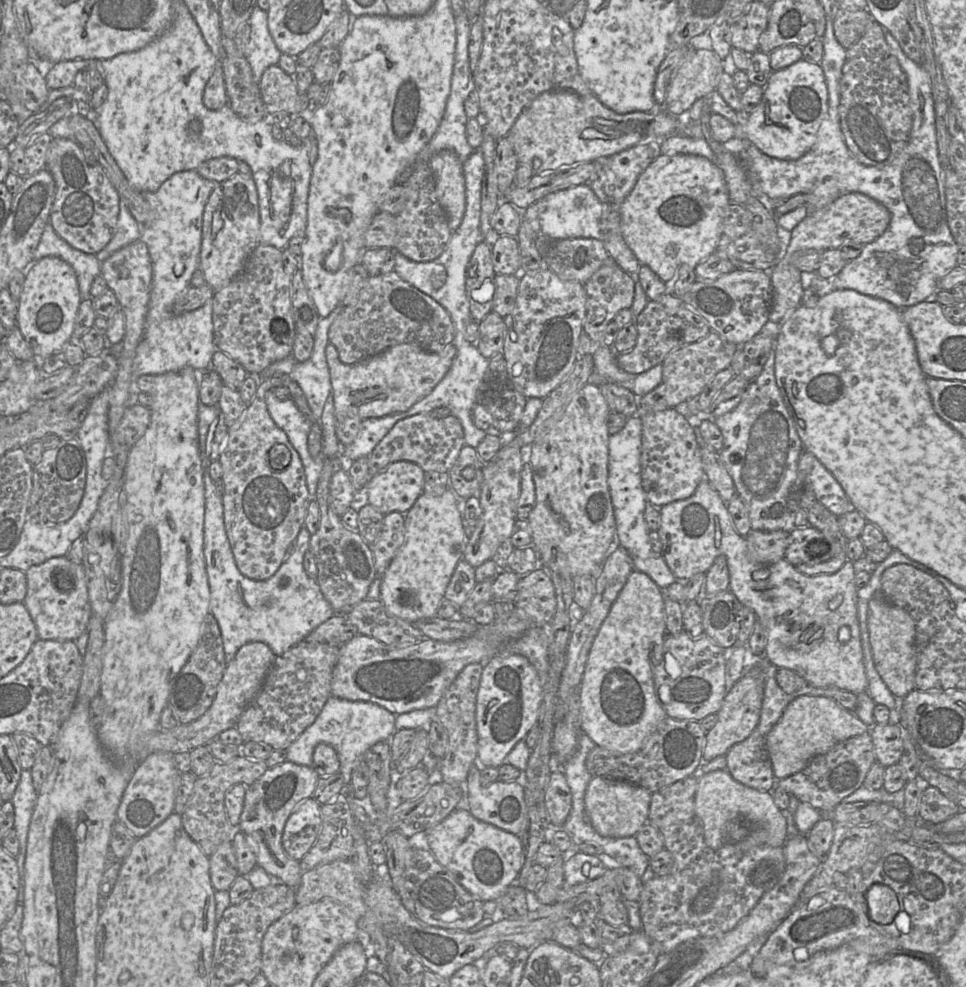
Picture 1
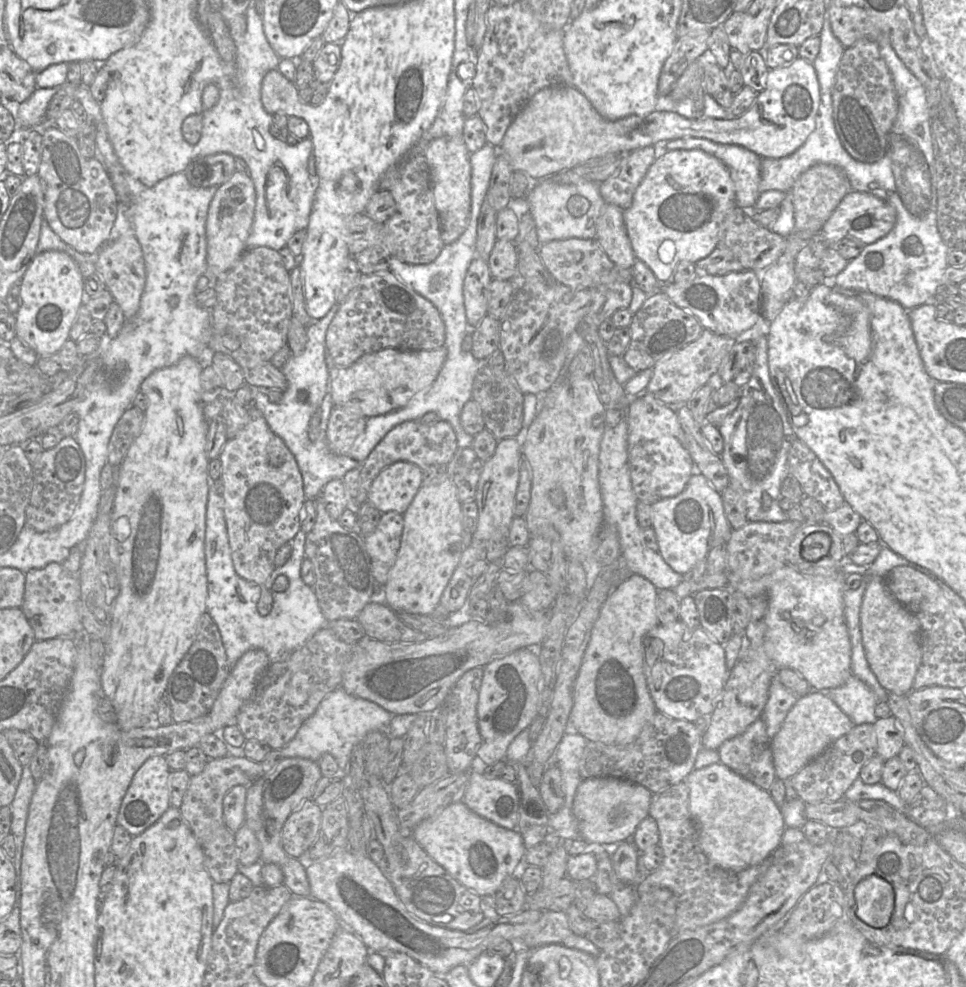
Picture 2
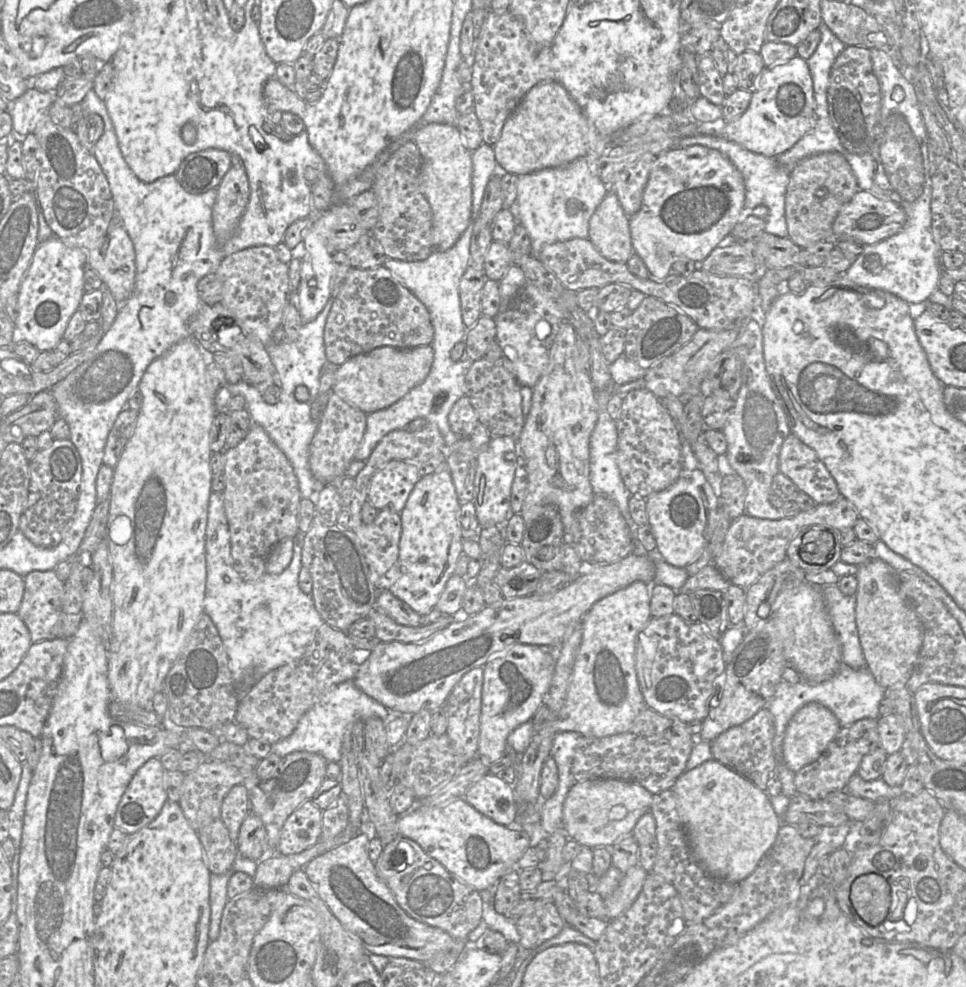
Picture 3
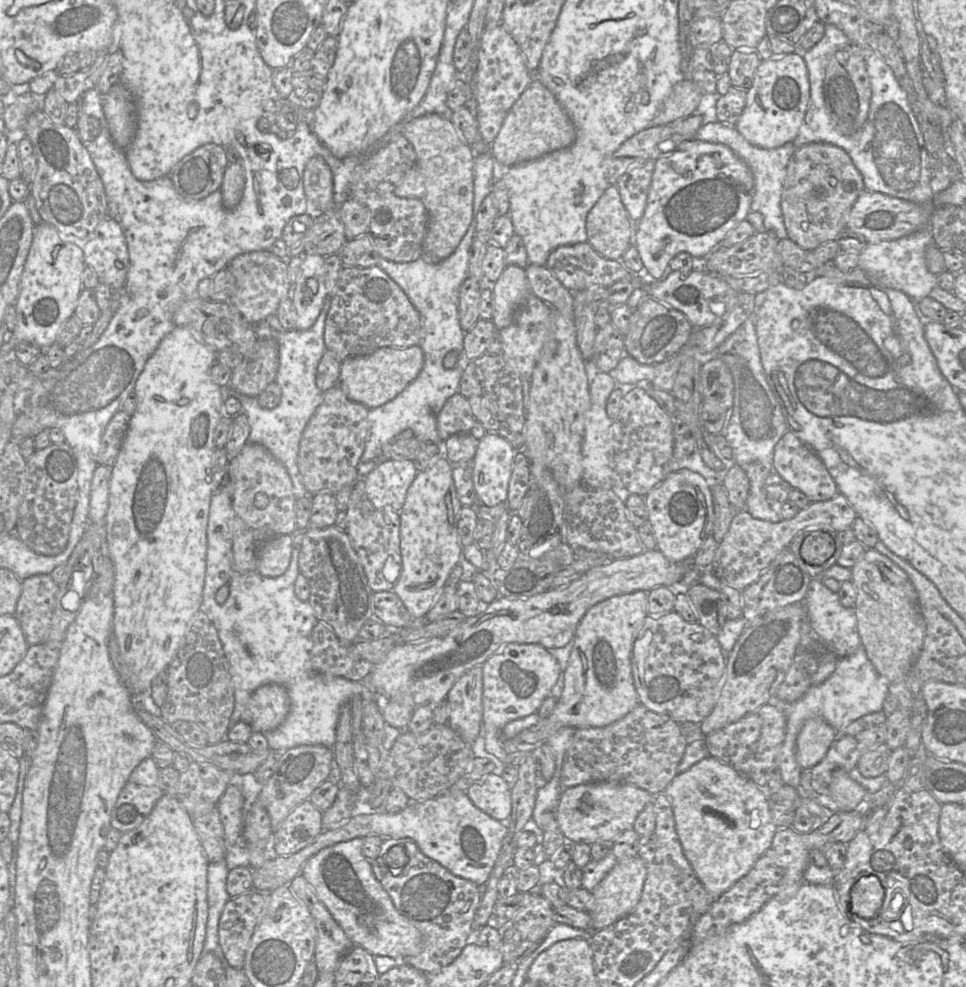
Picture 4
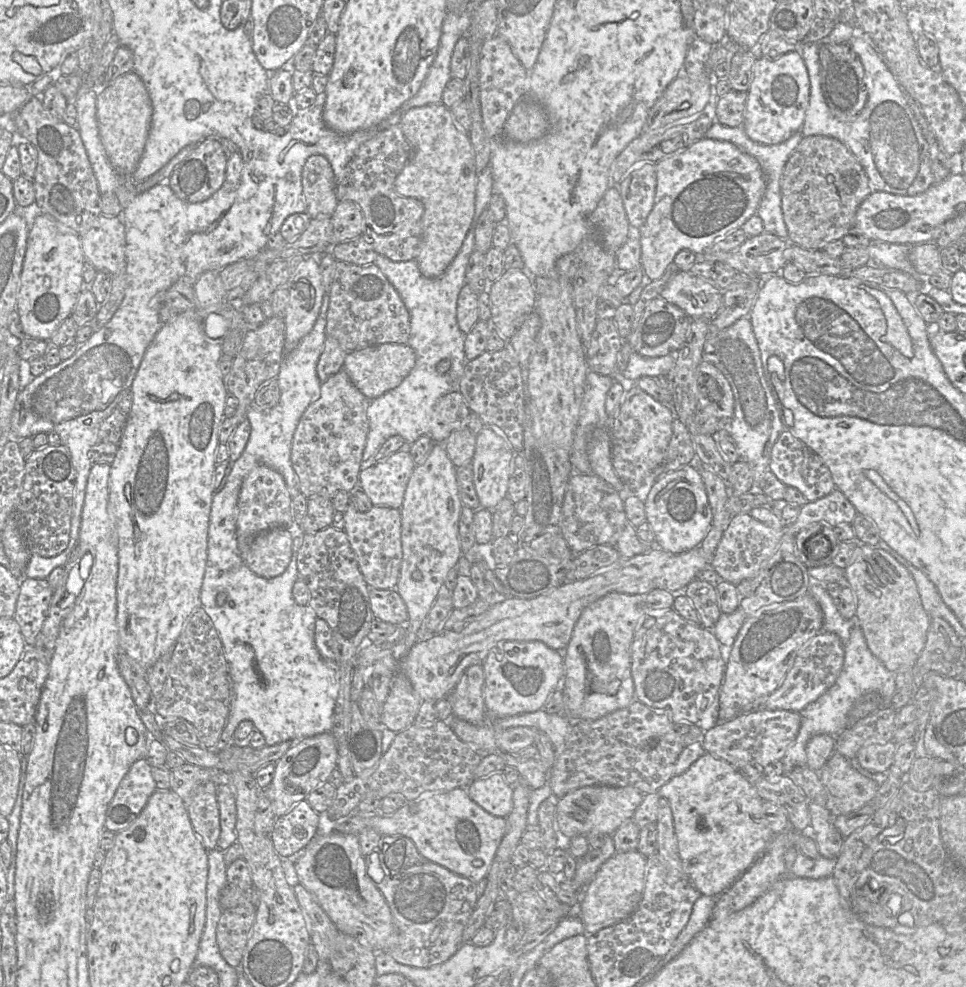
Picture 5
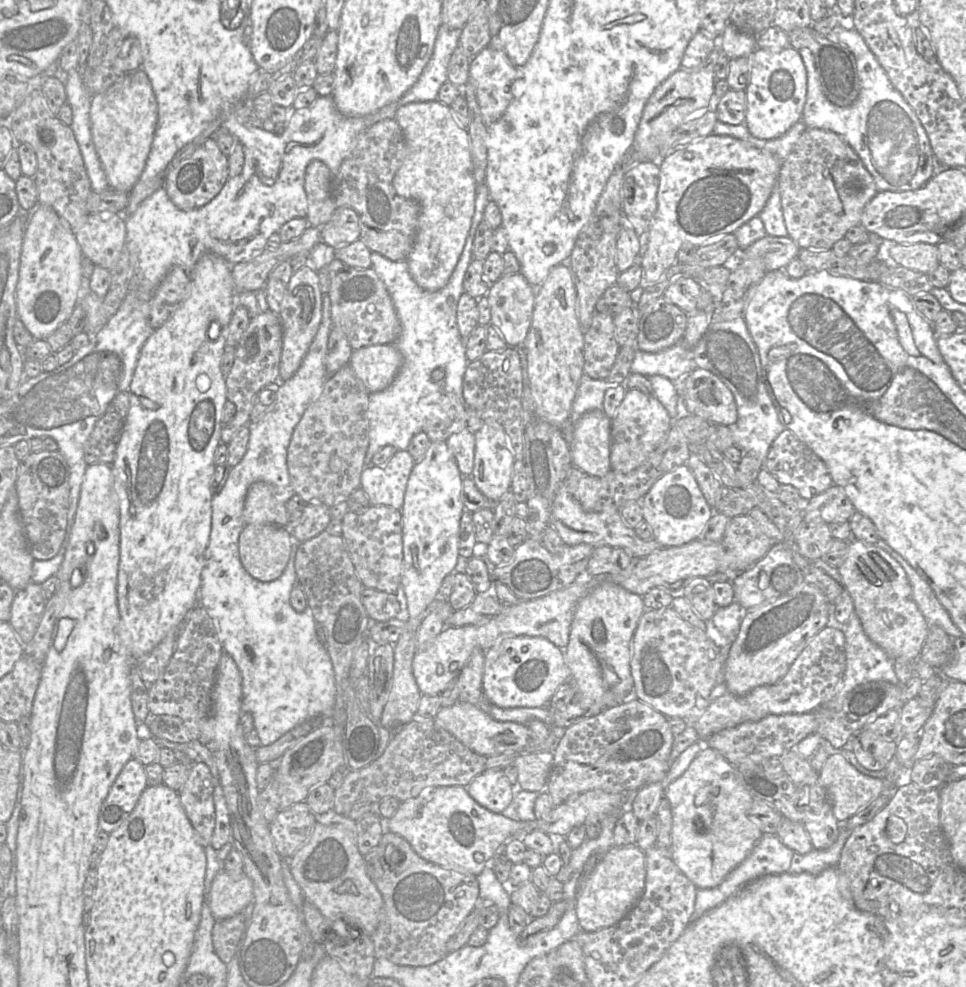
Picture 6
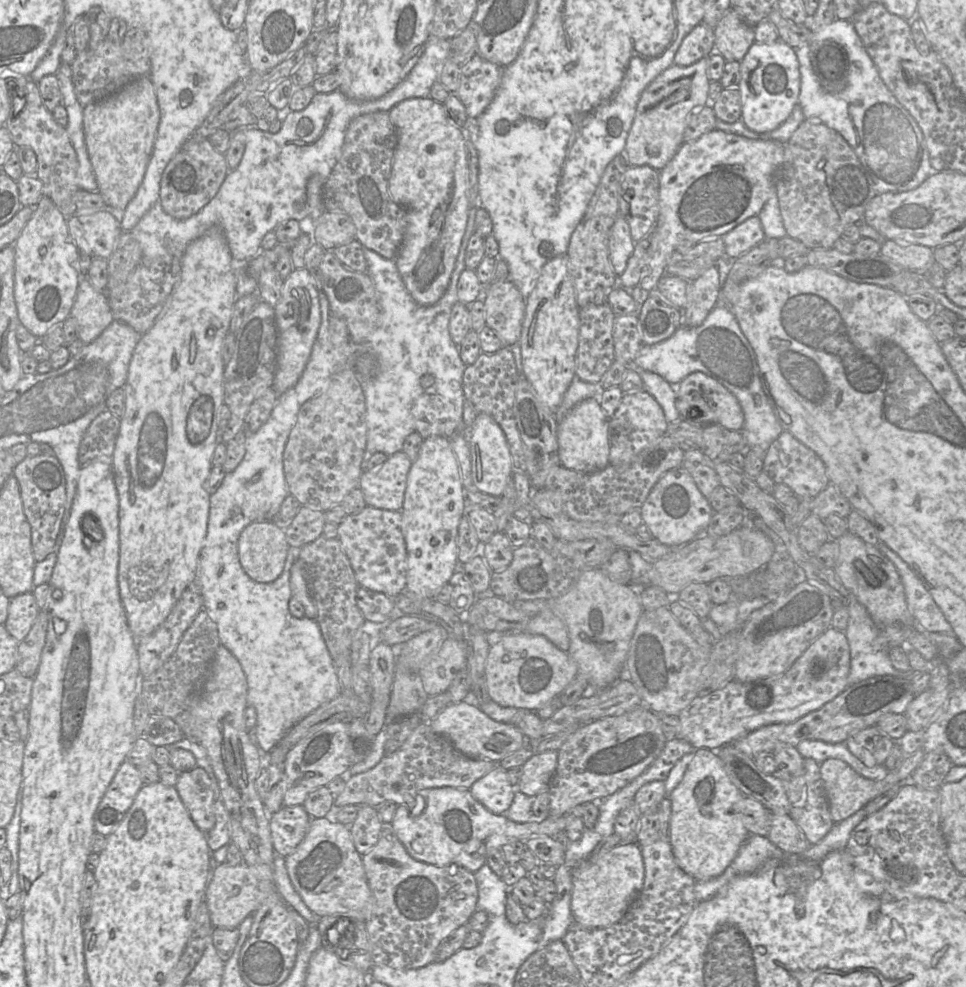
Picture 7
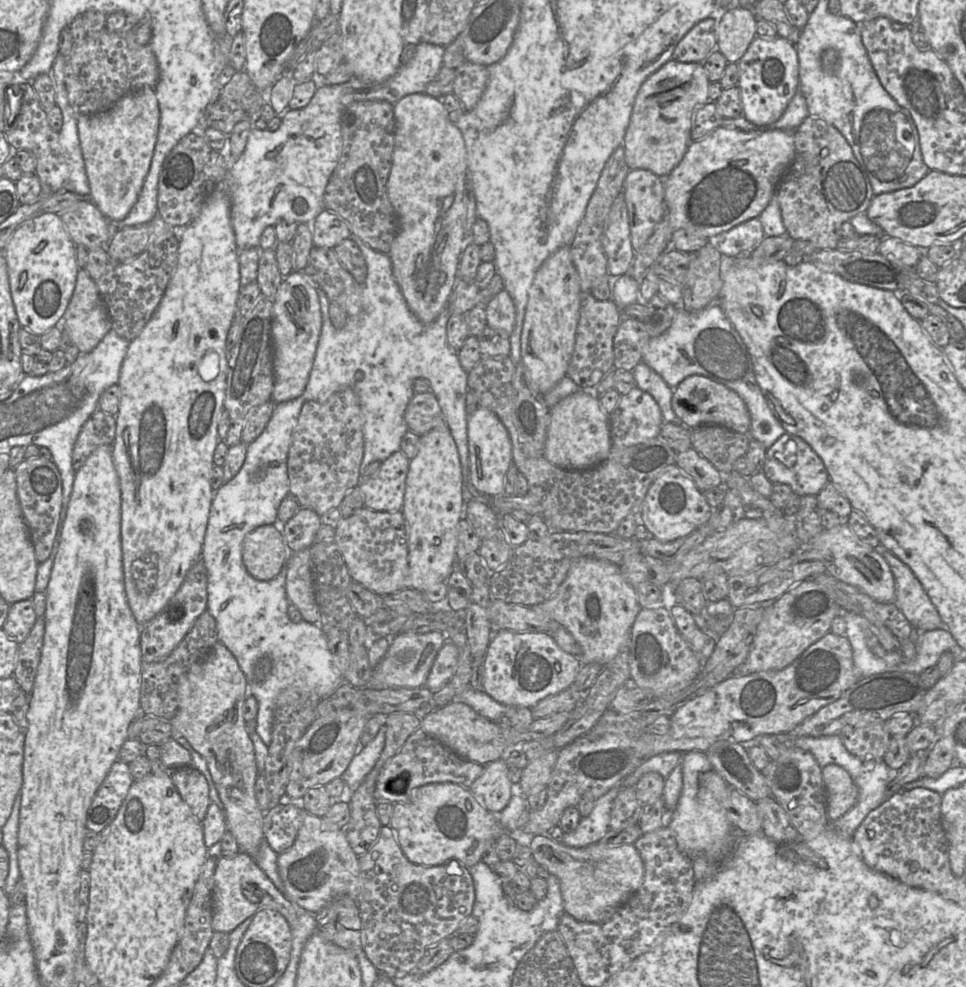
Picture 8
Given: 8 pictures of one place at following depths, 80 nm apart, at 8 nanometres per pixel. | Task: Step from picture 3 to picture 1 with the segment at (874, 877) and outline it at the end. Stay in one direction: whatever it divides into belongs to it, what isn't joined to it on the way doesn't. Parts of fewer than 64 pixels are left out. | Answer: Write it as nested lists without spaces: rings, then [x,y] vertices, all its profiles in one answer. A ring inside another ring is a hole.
[[[873,884],[866,893],[867,914],[879,925],[891,924],[900,912],[897,895],[884,884]]]

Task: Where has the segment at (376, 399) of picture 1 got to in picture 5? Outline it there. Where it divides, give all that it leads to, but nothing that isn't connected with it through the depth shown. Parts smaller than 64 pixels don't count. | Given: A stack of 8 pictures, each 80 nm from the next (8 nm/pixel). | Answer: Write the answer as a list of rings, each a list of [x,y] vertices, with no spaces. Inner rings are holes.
[[[385,343],[347,353],[343,370],[361,393],[371,401],[399,386],[415,363],[416,353],[408,343]]]

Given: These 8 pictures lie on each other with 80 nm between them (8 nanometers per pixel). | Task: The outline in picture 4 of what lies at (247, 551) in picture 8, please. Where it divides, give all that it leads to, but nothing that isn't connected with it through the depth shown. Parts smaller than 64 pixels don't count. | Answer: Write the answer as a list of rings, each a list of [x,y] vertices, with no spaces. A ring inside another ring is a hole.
[[[292,535],[276,536],[258,549],[256,571],[266,577],[281,576],[289,567],[292,555]]]

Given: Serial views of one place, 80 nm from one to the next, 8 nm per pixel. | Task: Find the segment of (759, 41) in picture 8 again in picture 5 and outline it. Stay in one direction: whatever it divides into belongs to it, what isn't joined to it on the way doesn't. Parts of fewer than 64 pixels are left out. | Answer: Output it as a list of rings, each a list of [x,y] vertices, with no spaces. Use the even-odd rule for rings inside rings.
[[[799,51],[788,52],[776,59],[759,56],[753,66],[753,80],[747,91],[742,128],[754,142],[779,144],[800,131],[810,97],[807,68]]]

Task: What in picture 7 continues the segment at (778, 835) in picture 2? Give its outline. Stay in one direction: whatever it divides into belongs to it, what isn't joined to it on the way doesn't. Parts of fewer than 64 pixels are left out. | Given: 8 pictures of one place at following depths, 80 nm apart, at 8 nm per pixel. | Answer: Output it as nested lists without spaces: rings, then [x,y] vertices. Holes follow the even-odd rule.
[[[700,748],[694,751],[694,756],[691,762],[689,763],[685,774],[679,783],[679,785],[668,795],[668,798],[671,801],[671,818],[670,818],[670,831],[669,831],[669,841],[672,847],[672,851],[675,857],[675,860],[679,867],[686,872],[688,875],[692,876],[696,881],[697,880],[709,880],[721,875],[726,868],[731,864],[736,855],[739,852],[741,845],[749,836],[749,832],[743,825],[739,814],[736,813],[736,805],[743,794],[739,791],[739,789],[731,782],[728,777],[724,764],[717,754],[716,750],[710,750],[707,748]]]

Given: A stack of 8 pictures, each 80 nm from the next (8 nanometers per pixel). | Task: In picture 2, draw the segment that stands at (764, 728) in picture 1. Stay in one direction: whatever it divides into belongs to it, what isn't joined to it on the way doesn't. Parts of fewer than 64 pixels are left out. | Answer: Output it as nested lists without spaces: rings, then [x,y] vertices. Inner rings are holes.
[[[776,672],[771,680],[768,700],[760,717],[766,725],[767,735],[771,740],[780,730],[790,709],[802,696],[805,695],[797,695],[787,689]]]

